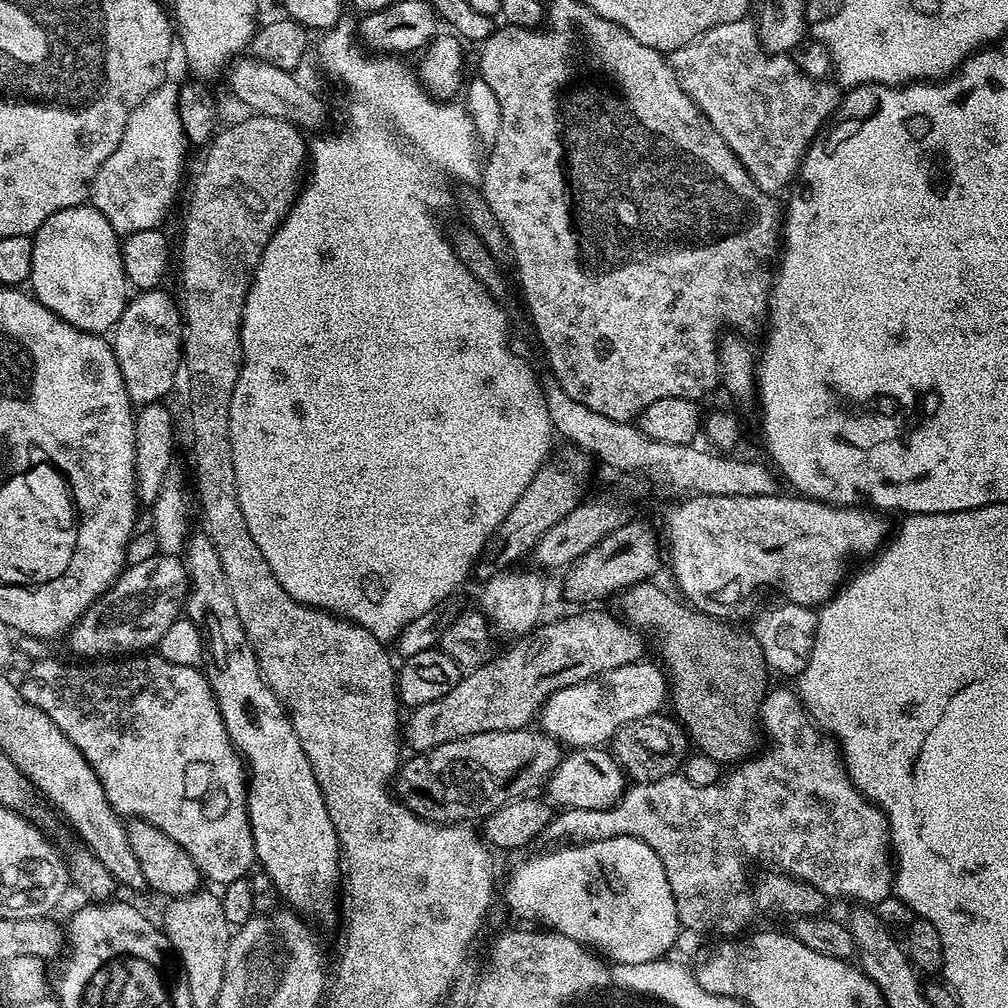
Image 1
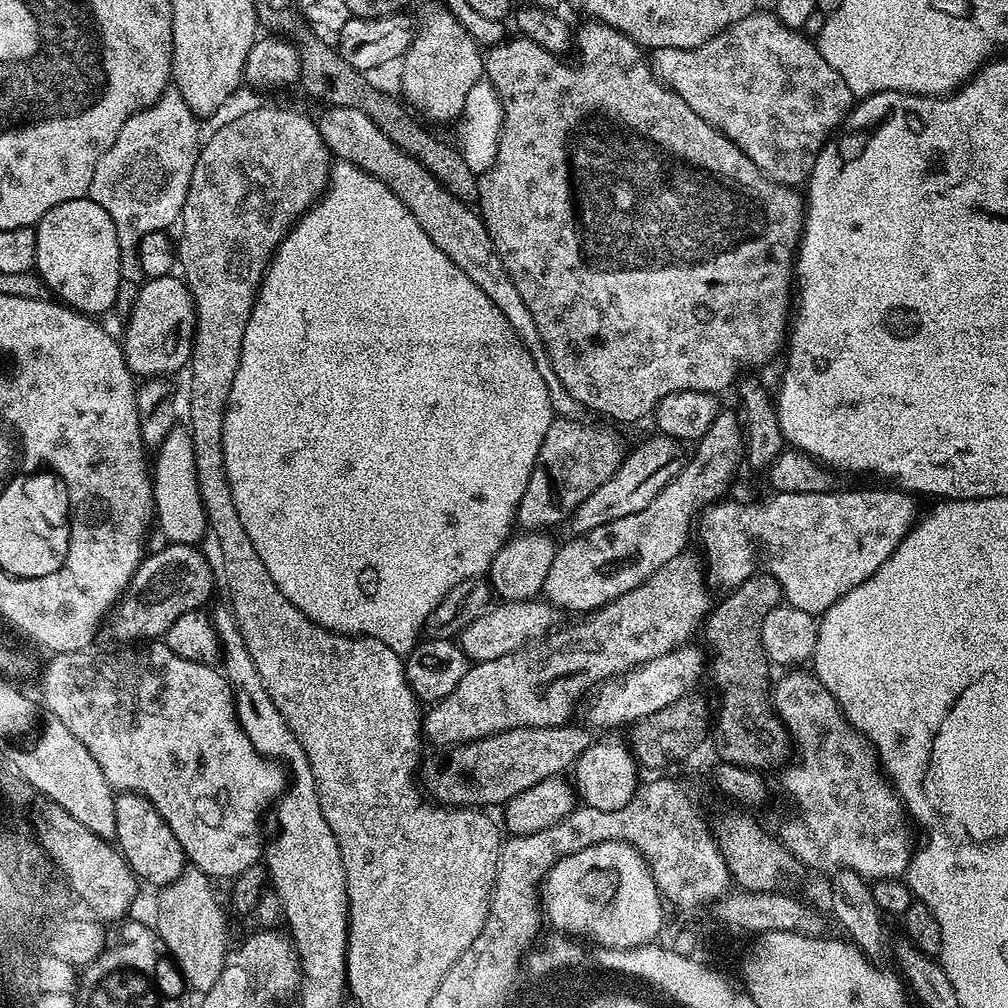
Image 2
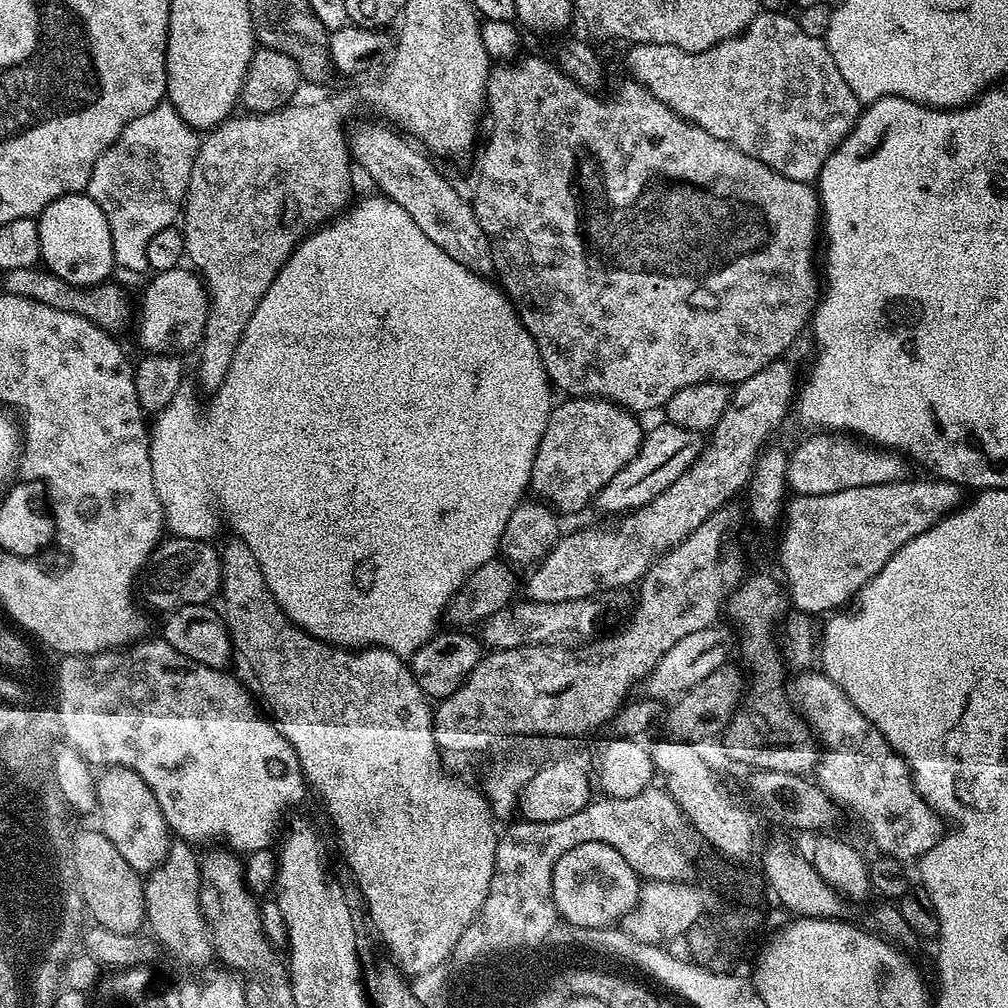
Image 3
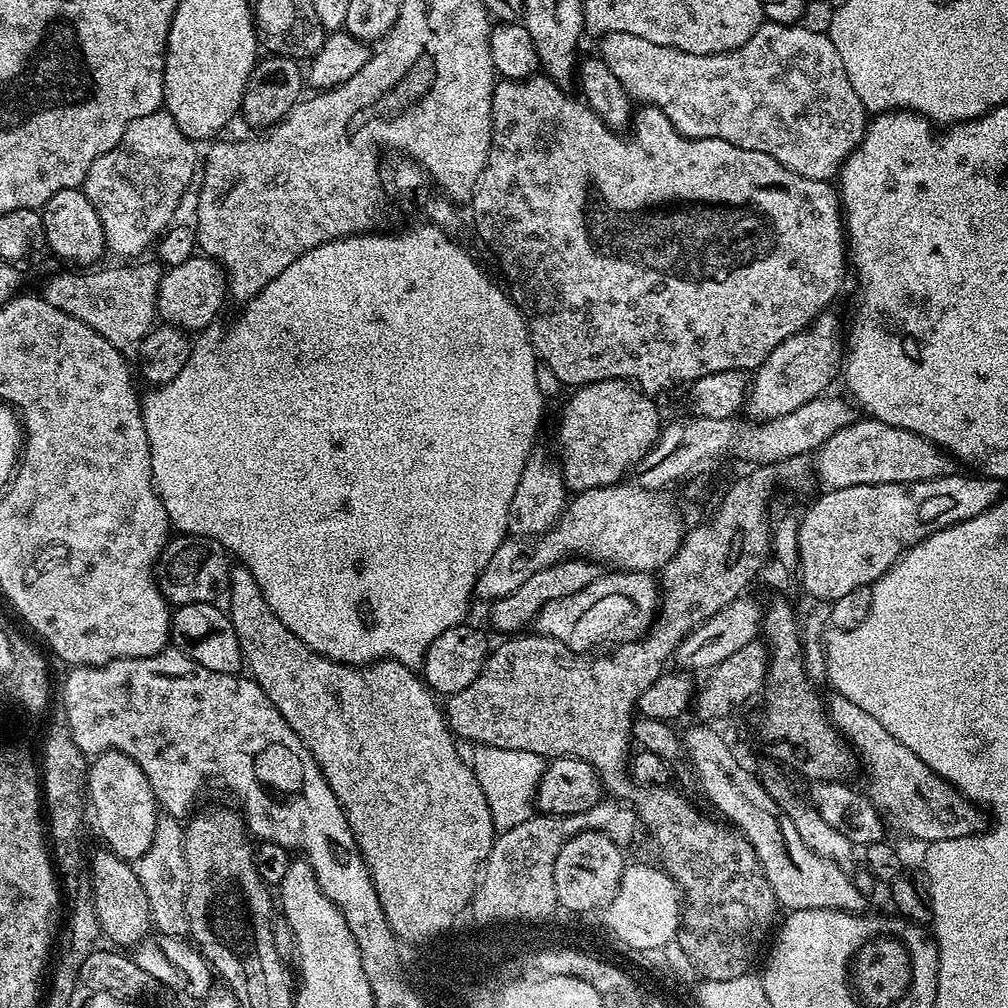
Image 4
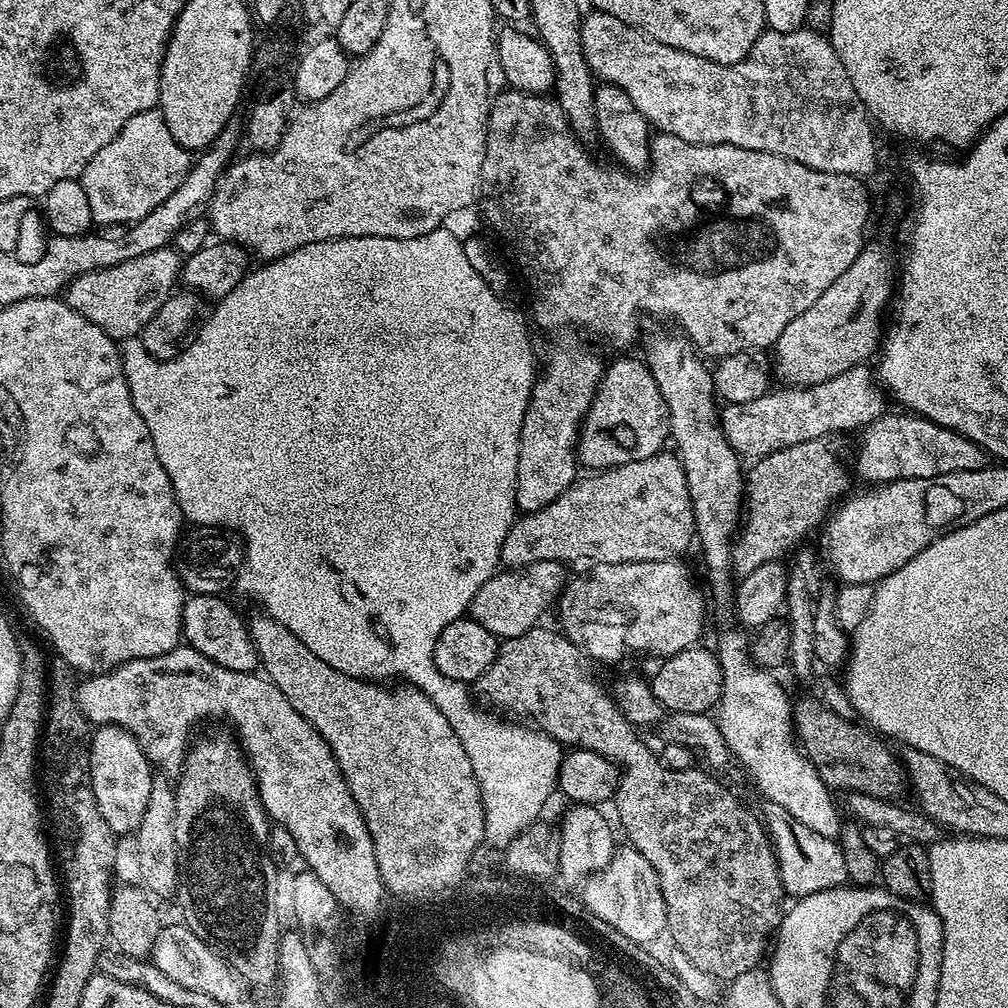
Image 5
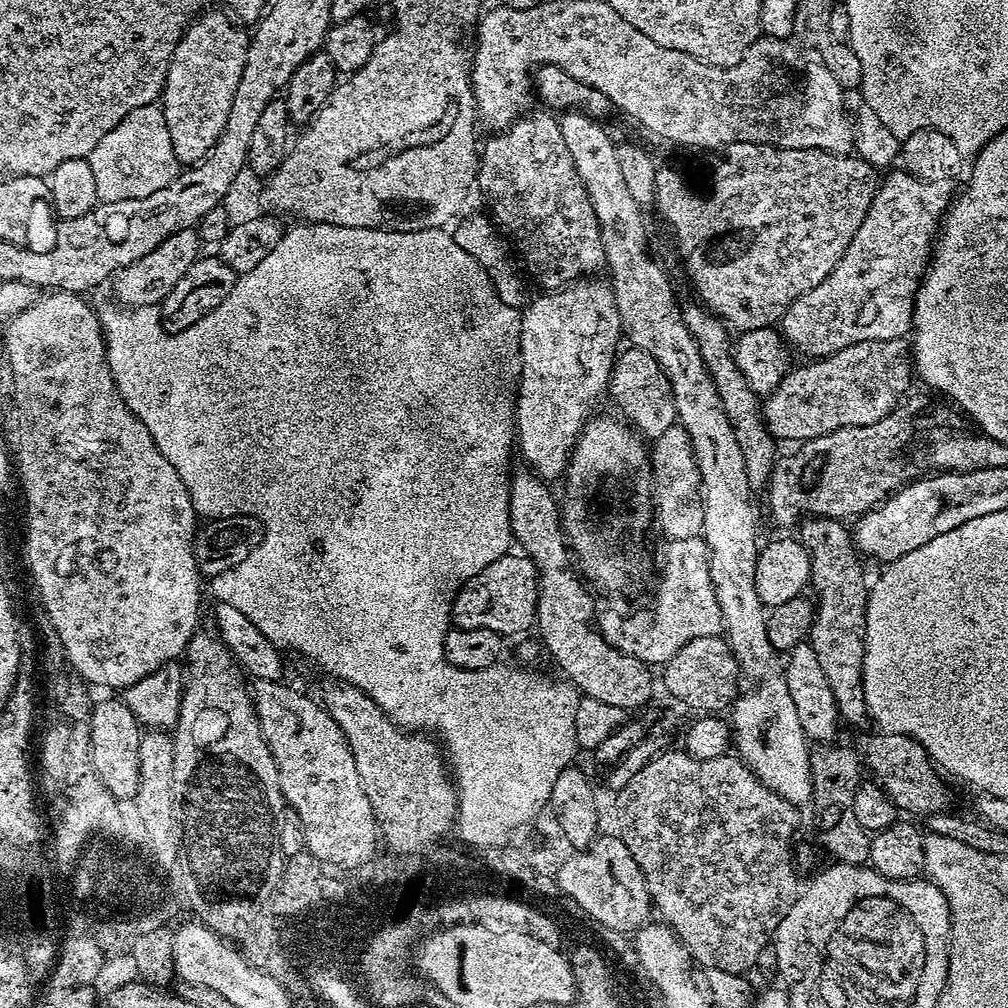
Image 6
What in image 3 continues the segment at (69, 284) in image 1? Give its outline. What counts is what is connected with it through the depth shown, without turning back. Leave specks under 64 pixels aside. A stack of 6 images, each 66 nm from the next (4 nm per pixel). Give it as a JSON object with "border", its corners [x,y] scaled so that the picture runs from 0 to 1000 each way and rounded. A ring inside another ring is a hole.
{"border":[[[74,190],[68,194],[58,196],[50,200],[40,209],[36,218],[38,224],[38,240],[40,241],[40,256],[43,265],[58,275],[63,282],[70,282],[73,286],[80,288],[90,288],[106,279],[107,274],[113,267],[115,257],[113,256],[113,240],[109,232],[109,220],[105,212],[85,192]]]}

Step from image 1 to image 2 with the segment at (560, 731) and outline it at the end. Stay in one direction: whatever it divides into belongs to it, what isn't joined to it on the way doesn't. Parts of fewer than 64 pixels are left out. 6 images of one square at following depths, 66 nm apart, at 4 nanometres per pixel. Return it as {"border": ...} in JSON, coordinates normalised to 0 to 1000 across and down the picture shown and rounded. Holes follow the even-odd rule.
{"border":[[[687,642],[671,643],[668,647],[657,649],[645,657],[634,659],[632,663],[627,663],[614,673],[592,679],[581,690],[583,699],[579,702],[579,710],[584,714],[582,717],[588,723],[613,722],[617,718],[627,720],[631,715],[650,708],[678,690],[684,689],[689,684],[687,682],[693,677],[694,670],[697,667],[699,670],[700,667],[699,644]]]}

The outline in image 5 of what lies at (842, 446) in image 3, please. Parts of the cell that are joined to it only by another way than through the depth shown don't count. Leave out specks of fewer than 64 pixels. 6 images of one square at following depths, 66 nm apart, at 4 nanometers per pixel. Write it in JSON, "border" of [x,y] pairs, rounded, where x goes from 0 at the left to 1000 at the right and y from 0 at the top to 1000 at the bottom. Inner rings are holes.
{"border":[[[878,411],[852,430],[853,445],[849,448],[849,466],[866,481],[884,480],[887,476],[931,474],[935,470],[961,468],[981,463],[982,453],[975,444],[954,431],[931,423],[908,411]]]}

